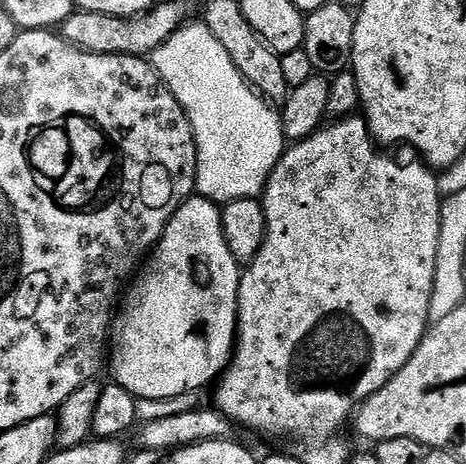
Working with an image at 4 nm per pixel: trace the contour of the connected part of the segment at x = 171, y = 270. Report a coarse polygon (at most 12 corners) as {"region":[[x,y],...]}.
{"region":[[192,195],[109,330],[135,398],[203,391],[237,340],[240,262]]}

